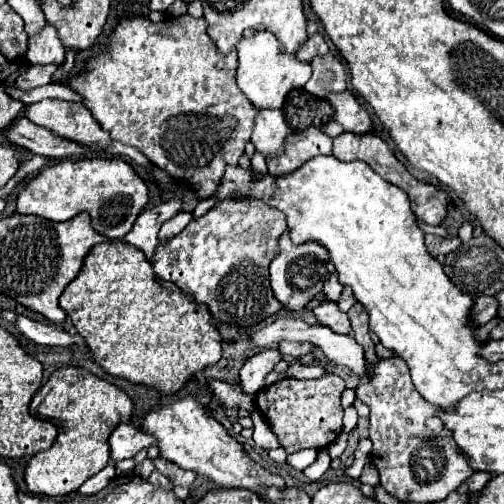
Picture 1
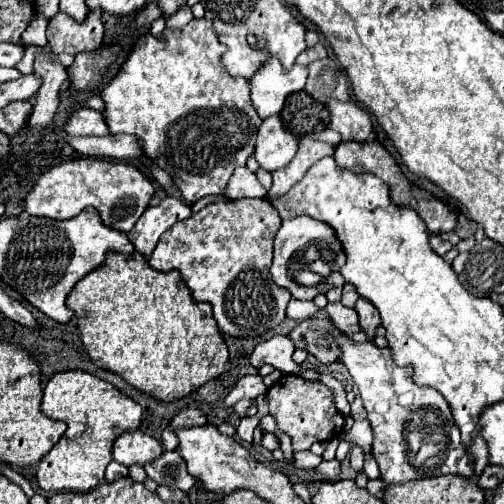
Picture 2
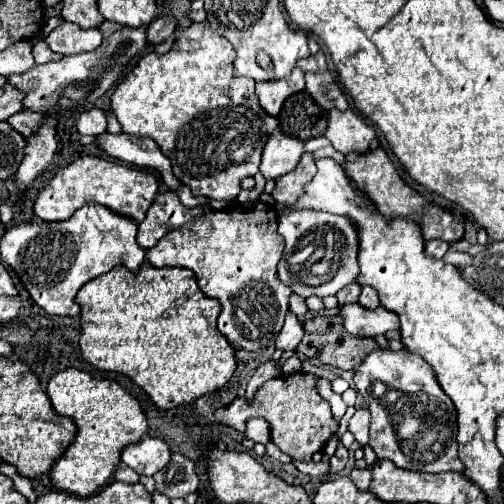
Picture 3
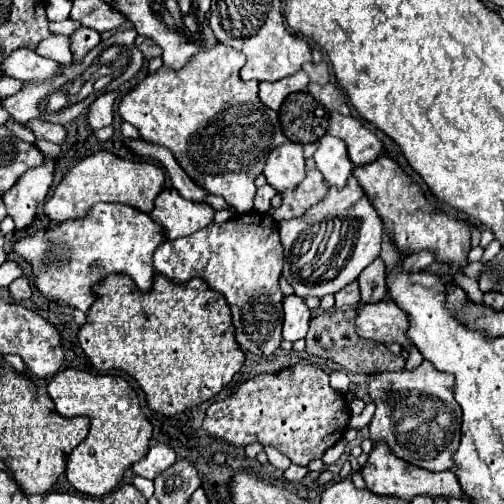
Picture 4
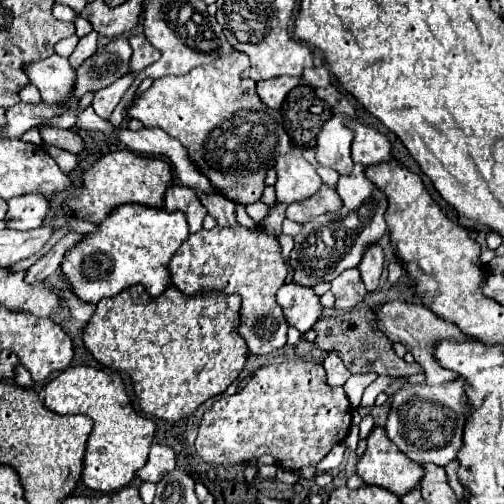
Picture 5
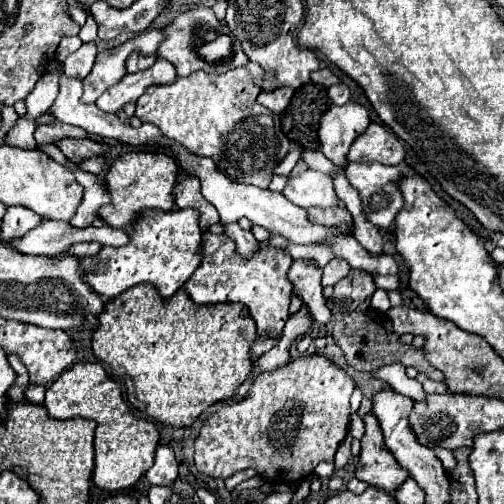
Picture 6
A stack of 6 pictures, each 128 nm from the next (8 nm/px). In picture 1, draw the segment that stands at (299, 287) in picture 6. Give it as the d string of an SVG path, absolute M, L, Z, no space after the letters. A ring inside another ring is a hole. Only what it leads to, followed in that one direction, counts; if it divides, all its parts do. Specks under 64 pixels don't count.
M268 348L252 358L246 360L246 364L240 368L240 384L246 394L256 394L264 386L266 374L282 360L282 354L278 348Z

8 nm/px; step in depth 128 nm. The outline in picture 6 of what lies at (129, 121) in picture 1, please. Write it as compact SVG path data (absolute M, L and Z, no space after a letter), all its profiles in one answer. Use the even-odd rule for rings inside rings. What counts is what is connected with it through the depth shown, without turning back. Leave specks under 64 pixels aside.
M256 62L218 76L194 72L174 84L148 88L136 102L136 116L142 122L156 124L166 138L180 142L192 154L212 158L216 168L232 180L268 188L276 164L290 150L290 140L282 132L280 116L256 102L262 92L256 78L264 74Z

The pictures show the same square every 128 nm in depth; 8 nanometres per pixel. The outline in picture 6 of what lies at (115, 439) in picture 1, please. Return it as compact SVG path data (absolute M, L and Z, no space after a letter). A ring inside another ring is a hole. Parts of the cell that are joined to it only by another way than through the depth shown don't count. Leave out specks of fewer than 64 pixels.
M158 446L154 466L146 472L146 480L154 486L168 486L178 478L178 462L168 446Z

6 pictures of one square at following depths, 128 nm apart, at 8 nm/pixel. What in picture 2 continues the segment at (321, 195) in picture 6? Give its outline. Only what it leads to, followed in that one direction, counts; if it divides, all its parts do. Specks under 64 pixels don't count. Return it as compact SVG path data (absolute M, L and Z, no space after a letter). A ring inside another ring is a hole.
M270 116L262 122L256 140L256 162L266 172L286 168L298 152L298 138L284 130L280 116Z

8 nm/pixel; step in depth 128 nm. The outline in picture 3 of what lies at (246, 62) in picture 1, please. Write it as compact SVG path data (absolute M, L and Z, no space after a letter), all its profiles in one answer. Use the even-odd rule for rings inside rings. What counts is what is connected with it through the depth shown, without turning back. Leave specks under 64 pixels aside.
M294 68L292 74L282 80L256 82L256 96L260 100L260 106L270 116L278 116L284 100L292 94L302 92L302 90L304 90L304 72L300 68Z

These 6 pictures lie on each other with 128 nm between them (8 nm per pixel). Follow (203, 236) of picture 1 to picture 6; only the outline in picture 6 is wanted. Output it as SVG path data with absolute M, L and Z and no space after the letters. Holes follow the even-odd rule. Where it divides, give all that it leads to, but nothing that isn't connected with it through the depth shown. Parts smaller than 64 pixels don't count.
M204 232L204 264L192 274L188 280L186 290L196 304L220 304L220 302L240 302L250 310L250 316L256 322L258 338L252 344L252 354L262 356L266 354L282 334L282 328L290 316L290 296L292 296L292 282L288 280L288 264L292 258L284 250L270 248L268 242L260 244L260 256L252 260L244 260L236 256L234 244L228 236L216 236Z

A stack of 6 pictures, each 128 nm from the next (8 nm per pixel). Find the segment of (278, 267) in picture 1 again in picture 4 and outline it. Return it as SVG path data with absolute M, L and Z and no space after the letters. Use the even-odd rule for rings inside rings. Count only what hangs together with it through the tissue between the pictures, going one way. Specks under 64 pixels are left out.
M354 176L348 178L348 184L342 190L332 186L328 196L304 216L282 220L278 230L284 244L284 276L288 284L298 296L320 298L336 294L340 288L358 278L358 274L380 254L384 232L376 208ZM352 220L358 222L358 230L348 228Z

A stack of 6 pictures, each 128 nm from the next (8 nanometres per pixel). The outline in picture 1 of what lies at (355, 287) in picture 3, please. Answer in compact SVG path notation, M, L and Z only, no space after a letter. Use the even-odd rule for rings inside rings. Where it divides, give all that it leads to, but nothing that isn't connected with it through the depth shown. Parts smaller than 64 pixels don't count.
M344 288L344 292L342 292L342 296L338 298L338 306L340 306L340 310L342 312L348 312L352 306L356 304L356 298L352 296L352 288Z

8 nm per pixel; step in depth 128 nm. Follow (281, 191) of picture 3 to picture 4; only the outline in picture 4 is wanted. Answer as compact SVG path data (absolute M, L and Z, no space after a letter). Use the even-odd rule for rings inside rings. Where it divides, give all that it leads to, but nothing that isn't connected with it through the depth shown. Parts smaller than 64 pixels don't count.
M306 170L306 180L300 184L300 188L292 190L292 192L284 192L282 194L282 206L276 210L266 212L270 218L274 218L276 222L286 220L286 218L294 218L294 216L302 216L306 210L310 210L312 206L316 206L326 194L328 194L328 184L324 182L324 176L320 170Z

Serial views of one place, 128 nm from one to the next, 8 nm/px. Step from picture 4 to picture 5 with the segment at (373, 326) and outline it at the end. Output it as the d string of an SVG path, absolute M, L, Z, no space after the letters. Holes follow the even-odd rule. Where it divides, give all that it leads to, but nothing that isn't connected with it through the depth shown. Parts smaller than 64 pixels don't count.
M394 300L394 302L386 302L378 312L376 312L378 320L380 320L380 330L384 334L388 334L388 338L392 342L404 342L408 346L408 350L414 354L414 360L418 364L422 364L424 372L426 372L426 384L430 386L436 386L436 384L446 384L446 382L452 382L458 378L456 372L452 370L446 370L446 368L440 368L438 360L434 358L434 352L438 348L438 344L442 340L454 340L454 342L464 342L464 340L472 340L468 338L466 334L460 332L460 328L456 324L450 324L442 318L438 318L432 310L428 310L426 306L422 304L406 304L406 302L400 302L400 300Z

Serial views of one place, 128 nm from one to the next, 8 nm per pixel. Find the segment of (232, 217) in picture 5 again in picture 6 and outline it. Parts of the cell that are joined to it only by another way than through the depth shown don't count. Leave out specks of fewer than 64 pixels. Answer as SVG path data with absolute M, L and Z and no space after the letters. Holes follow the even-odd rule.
M236 222L224 226L226 236L230 236L236 242L236 252L242 258L252 258L258 250L260 250L260 242L254 238L254 234L250 230L242 230Z

